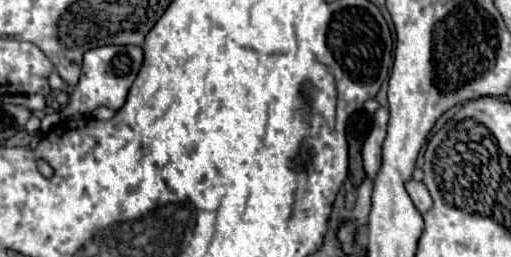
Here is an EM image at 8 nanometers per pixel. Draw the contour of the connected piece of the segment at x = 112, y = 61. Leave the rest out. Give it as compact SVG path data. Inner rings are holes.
M101 46L87 50L83 58L83 70L81 70L81 80L75 86L69 104L62 109L59 114L62 122L65 116L91 116L91 112L99 106L107 106L111 110L119 110L125 104L127 92L143 64L143 50L139 46Z

